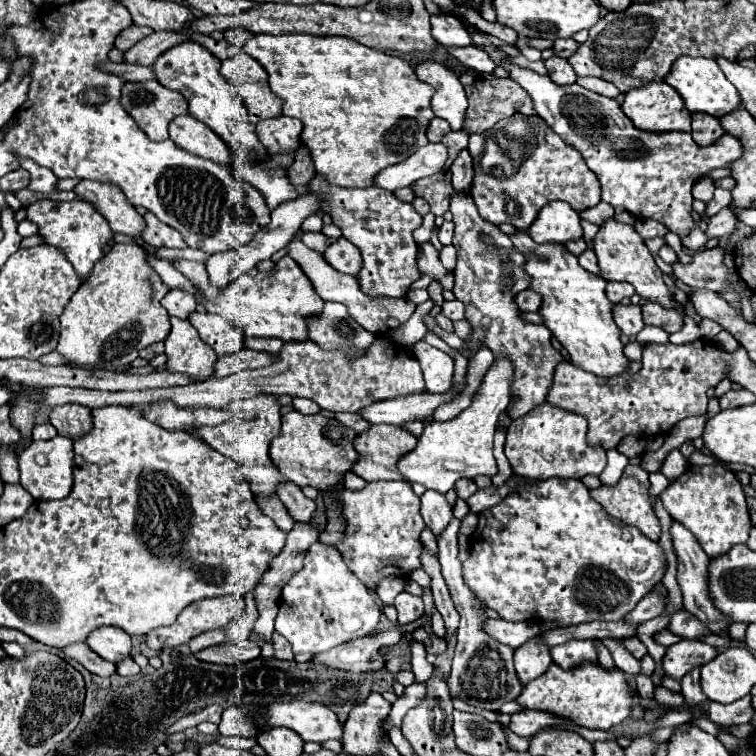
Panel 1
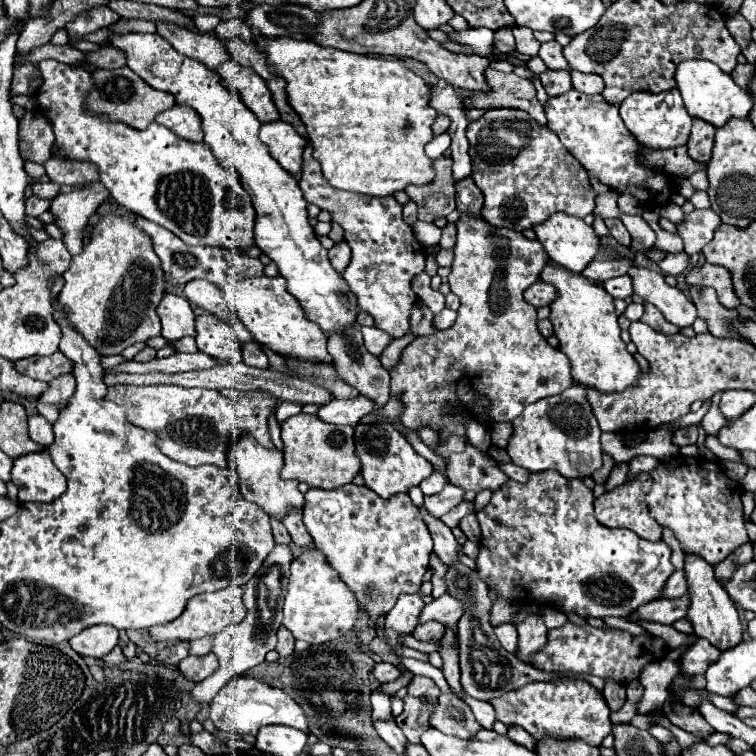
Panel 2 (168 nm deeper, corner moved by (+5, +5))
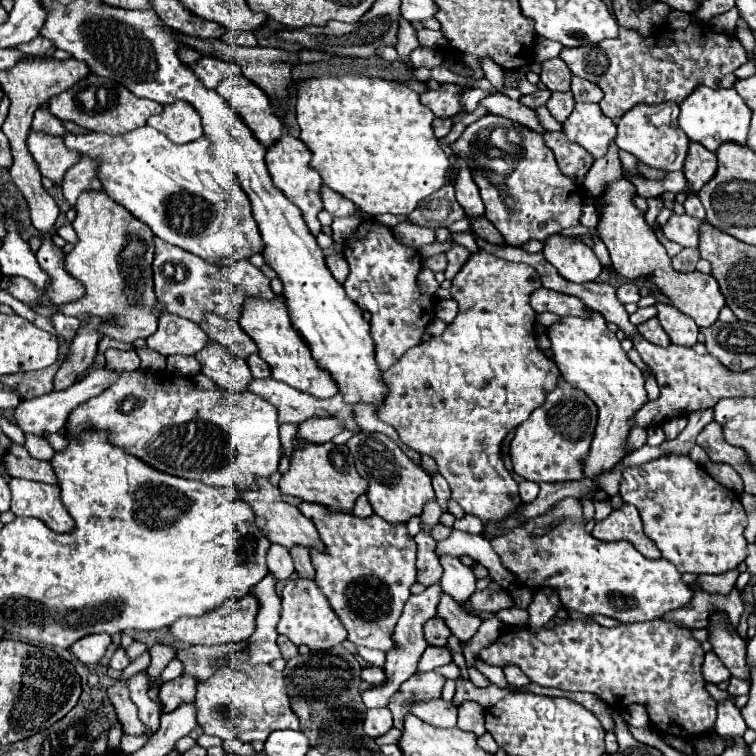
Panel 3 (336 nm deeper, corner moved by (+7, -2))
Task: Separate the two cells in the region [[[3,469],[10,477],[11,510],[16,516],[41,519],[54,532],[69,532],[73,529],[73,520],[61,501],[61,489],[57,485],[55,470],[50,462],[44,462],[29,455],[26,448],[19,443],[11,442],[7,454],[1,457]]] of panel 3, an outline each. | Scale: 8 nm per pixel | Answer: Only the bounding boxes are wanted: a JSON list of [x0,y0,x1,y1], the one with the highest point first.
[[1,442,57,484],[8,477,73,532]]

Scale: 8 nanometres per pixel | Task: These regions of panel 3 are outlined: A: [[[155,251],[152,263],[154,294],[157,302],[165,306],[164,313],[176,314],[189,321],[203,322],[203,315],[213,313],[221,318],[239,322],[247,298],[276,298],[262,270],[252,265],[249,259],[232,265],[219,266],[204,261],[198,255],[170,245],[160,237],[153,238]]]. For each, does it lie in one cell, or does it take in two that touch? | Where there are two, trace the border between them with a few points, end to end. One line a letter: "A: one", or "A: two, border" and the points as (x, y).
A: one

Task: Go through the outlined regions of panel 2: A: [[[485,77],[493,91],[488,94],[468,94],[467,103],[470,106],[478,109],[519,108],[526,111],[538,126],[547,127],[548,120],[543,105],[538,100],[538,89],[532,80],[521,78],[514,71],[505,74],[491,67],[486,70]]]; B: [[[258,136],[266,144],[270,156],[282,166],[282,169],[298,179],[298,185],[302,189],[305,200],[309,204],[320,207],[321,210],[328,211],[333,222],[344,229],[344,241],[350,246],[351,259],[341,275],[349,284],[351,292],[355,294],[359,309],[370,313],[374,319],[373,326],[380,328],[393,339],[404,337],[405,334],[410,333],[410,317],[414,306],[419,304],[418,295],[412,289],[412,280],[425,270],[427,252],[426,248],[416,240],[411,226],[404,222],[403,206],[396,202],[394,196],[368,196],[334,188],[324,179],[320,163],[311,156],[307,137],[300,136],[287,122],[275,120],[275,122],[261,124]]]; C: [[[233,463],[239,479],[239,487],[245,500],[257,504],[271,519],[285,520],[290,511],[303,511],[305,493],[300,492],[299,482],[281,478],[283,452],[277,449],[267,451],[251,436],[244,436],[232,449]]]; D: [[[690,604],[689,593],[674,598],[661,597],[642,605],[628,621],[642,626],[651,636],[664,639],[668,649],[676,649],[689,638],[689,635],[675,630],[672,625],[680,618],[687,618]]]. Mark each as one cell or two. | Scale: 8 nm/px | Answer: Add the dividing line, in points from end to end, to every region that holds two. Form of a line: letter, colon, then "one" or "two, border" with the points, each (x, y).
A: one
B: two, border (307, 150), (302, 155), (302, 170), (298, 179)
C: one
D: two, border (631, 617), (652, 620), (671, 626)

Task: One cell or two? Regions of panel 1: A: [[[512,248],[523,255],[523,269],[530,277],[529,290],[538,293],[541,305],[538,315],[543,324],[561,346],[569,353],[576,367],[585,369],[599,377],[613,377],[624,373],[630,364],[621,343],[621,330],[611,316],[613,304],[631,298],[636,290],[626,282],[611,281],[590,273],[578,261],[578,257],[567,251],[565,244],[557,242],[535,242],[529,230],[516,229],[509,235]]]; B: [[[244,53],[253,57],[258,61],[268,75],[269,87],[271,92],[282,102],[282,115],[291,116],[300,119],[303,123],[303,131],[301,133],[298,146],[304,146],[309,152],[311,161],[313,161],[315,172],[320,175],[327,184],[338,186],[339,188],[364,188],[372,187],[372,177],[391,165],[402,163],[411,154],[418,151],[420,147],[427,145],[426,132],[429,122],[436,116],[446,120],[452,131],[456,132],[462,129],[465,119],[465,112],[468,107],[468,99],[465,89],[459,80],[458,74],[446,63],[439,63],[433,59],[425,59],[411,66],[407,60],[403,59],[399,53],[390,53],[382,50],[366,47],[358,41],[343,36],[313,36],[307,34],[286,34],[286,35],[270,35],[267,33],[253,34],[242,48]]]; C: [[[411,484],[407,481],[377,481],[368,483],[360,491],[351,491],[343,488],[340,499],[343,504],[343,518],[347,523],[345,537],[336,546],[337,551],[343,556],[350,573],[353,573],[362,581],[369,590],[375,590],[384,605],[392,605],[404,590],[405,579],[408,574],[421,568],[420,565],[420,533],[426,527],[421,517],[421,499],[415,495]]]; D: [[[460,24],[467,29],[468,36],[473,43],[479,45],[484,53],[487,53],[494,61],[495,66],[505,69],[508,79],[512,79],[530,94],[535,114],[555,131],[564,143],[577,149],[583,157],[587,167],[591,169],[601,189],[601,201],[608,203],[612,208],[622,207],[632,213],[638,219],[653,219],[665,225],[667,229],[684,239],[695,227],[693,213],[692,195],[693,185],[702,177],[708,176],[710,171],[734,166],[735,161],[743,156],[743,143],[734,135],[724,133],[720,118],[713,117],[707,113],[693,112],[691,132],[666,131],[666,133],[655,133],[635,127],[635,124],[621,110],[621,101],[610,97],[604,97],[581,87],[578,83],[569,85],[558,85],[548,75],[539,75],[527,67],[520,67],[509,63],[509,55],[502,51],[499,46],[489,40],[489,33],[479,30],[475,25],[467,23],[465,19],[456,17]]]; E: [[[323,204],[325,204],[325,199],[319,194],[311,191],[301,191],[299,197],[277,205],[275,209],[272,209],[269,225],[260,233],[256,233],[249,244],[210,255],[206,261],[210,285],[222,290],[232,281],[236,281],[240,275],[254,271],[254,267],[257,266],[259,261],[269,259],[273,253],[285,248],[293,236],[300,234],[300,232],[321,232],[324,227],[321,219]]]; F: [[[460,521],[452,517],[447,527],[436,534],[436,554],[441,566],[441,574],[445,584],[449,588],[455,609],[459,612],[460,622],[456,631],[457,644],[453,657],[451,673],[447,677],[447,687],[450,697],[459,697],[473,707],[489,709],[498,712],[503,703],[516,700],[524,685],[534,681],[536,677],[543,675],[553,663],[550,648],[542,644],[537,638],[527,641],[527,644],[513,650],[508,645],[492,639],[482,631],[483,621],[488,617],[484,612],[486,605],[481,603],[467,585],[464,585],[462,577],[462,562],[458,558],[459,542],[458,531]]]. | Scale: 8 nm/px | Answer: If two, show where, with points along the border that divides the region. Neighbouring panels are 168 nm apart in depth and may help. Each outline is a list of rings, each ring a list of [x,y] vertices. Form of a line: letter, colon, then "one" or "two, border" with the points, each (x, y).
A: two, border (607, 281), (604, 292), (606, 298), (614, 303)
B: two, border (414, 66), (416, 76), (433, 89), (430, 106), (435, 116)
C: two, border (405, 578), (389, 574), (375, 586), (375, 589)
D: two, border (690, 132), (692, 138), (702, 145), (710, 144), (723, 134)
E: two, border (320, 213), (311, 214), (300, 225), (300, 231)
F: two, border (514, 650), (512, 657), (513, 667), (518, 681), (523, 686)

